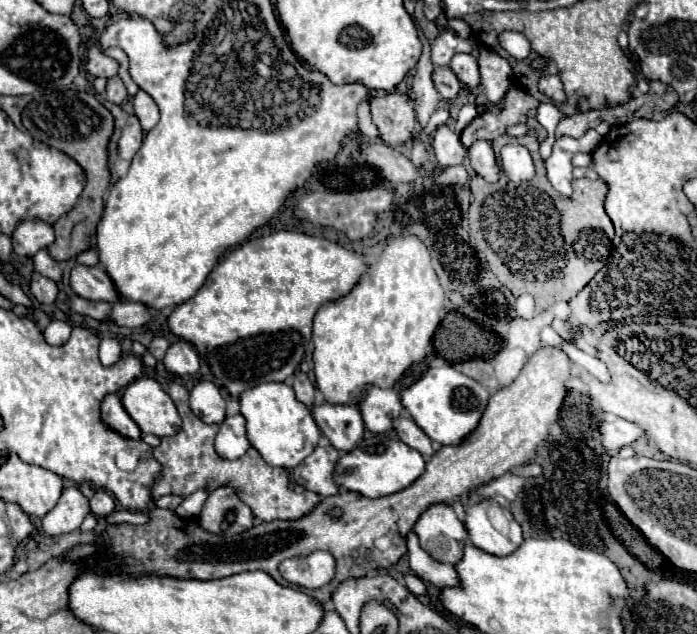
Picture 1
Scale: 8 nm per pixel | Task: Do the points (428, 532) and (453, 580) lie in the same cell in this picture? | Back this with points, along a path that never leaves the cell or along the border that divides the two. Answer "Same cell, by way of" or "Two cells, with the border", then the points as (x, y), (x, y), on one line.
Two cells, with the border (413, 531), (418, 536), (421, 548), (433, 560), (443, 564), (454, 565)

